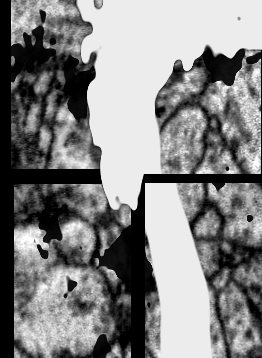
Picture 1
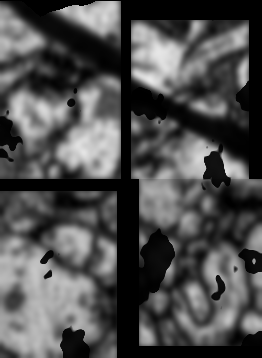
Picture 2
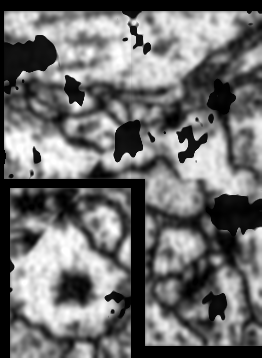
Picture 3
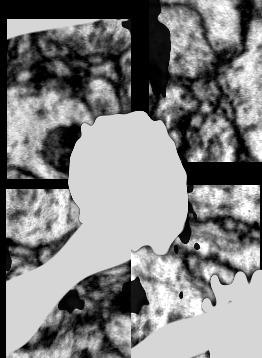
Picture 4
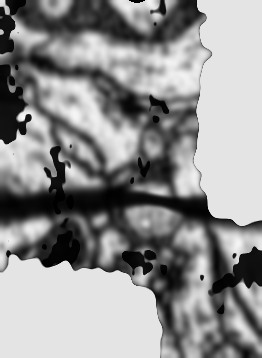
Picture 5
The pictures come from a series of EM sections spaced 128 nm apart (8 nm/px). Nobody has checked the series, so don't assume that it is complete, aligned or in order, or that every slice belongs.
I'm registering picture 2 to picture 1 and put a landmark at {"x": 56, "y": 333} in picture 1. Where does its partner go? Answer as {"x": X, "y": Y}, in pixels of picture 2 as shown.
{"x": 52, "y": 337}

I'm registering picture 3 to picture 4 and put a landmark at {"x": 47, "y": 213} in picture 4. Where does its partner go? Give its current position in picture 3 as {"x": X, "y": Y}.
{"x": 165, "y": 59}

